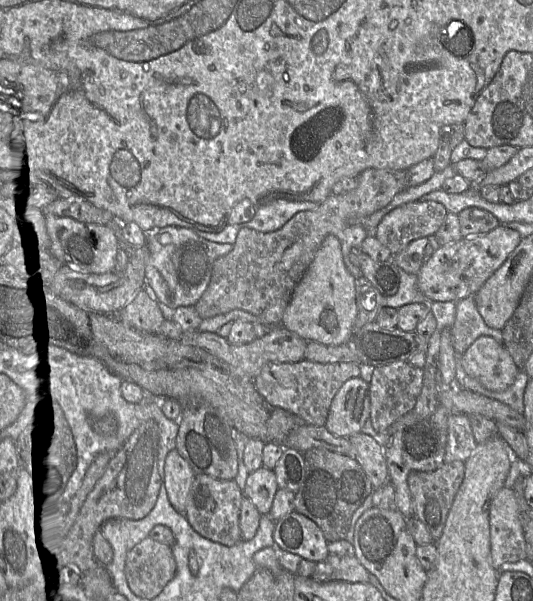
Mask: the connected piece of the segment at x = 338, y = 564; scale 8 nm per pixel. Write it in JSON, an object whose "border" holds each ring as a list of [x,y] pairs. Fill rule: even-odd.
{"border":[[[330,553],[326,559],[317,562],[311,578],[319,582],[346,581],[368,582],[370,572],[356,556],[342,556]]]}

